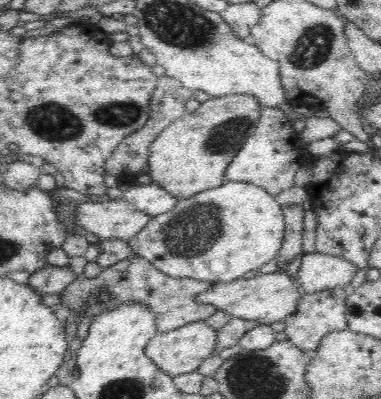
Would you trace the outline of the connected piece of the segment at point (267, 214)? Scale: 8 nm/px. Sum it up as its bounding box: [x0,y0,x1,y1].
[129,182,285,282]

